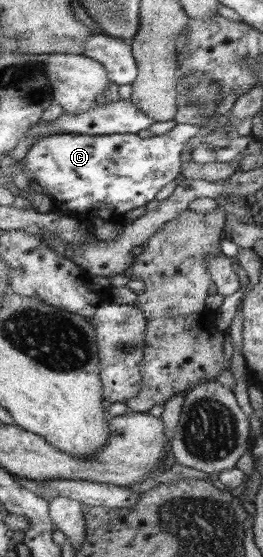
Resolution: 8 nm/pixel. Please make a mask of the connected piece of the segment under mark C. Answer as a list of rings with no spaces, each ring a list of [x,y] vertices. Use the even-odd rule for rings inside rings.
[[[178,123],[165,135],[153,135],[143,139],[133,133],[115,133],[114,135],[74,135],[57,134],[43,137],[31,145],[24,158],[26,171],[33,181],[41,185],[53,203],[56,213],[75,218],[88,227],[93,219],[107,219],[125,216],[129,211],[147,206],[165,185],[181,175],[181,153],[186,143],[199,132],[199,127],[187,123]]]

